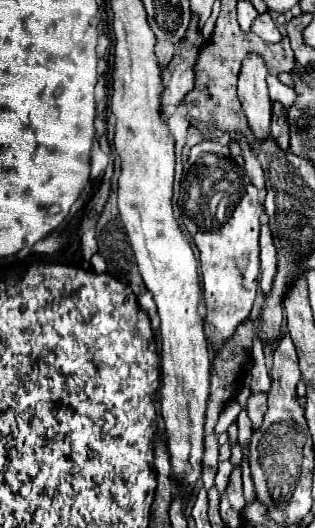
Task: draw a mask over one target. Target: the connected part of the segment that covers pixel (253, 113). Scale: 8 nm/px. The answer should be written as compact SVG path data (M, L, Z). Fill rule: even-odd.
M248 56L242 62L240 78L238 78L238 98L242 102L242 110L248 118L248 128L254 138L262 142L270 136L270 120L272 120L272 100L266 88L266 66L260 56Z

